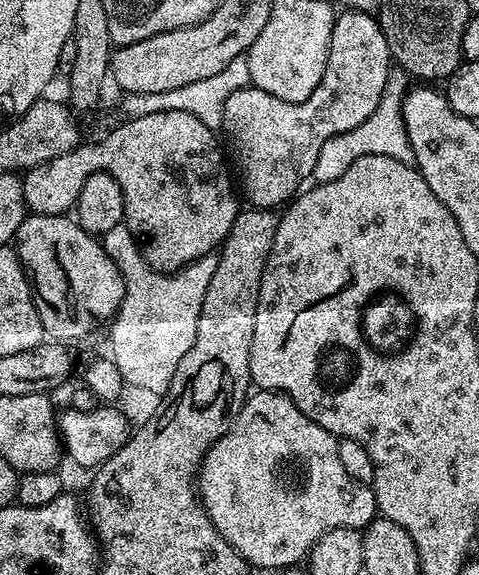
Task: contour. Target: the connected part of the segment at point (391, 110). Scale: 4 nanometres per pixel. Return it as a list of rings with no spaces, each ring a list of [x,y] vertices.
[[[391,73],[388,84],[384,84],[384,96],[380,96],[380,104],[376,104],[376,112],[364,120],[356,128],[344,132],[340,136],[332,136],[324,148],[320,148],[320,156],[316,156],[316,168],[312,178],[315,183],[340,180],[360,156],[392,156],[392,160],[400,160],[400,164],[414,166],[412,148],[408,144],[408,132],[402,119],[402,101],[406,98],[408,78],[405,73]]]

